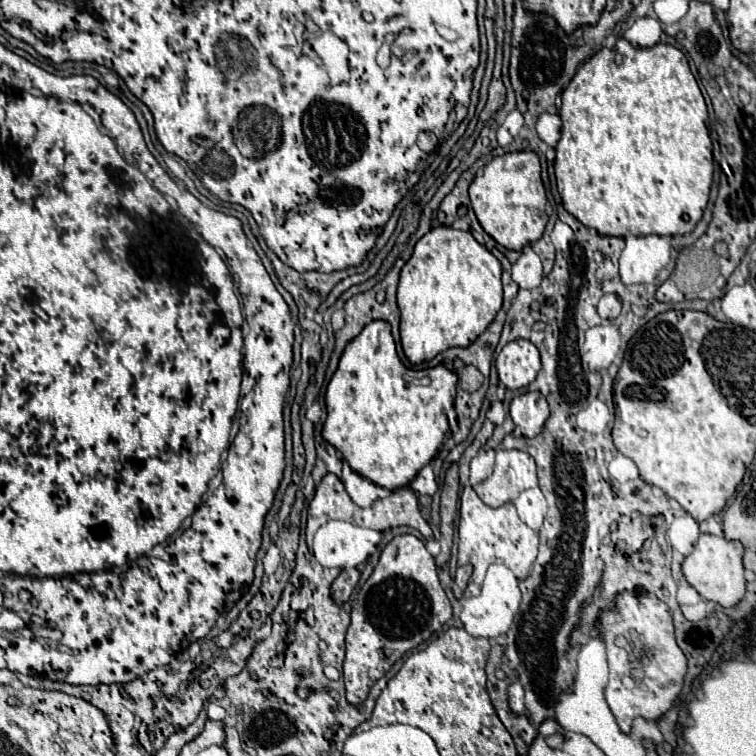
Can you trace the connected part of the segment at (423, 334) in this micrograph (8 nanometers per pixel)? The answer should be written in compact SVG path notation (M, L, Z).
M435 227L415 245L397 287L401 347L411 365L431 361L449 347L469 347L503 305L501 263L469 231Z

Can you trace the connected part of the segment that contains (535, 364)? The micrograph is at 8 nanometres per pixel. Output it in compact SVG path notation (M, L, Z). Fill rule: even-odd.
M515 339L507 343L495 359L499 381L507 389L523 389L535 381L541 359L537 347L527 339Z

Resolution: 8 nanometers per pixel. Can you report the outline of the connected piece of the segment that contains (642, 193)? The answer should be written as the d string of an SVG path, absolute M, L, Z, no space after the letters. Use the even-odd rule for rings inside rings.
M617 39L613 49L603 47L597 51L587 63L583 63L567 89L563 91L563 105L561 105L561 139L559 149L555 157L555 177L559 195L563 199L563 207L577 217L585 227L597 229L599 235L607 237L627 237L627 235L687 235L695 229L699 223L707 203L709 203L709 191L713 183L713 155L711 155L711 137L709 137L709 115L705 99L699 91L699 85L689 69L687 57L673 45L659 43L649 49L635 49L627 39Z

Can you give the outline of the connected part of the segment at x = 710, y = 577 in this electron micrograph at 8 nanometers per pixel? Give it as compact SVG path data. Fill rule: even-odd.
M703 533L695 549L683 561L683 575L697 589L697 593L709 601L715 601L723 607L737 605L745 595L745 577L743 577L743 545L739 541L727 541L711 533Z

